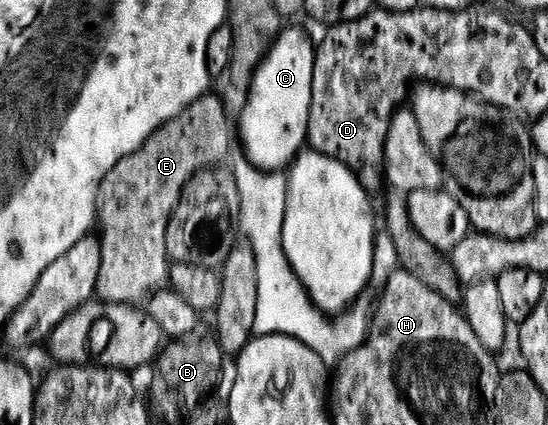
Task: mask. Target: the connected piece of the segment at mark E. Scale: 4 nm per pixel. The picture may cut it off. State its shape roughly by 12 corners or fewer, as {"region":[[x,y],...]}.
{"region":[[206,94],[98,190],[97,297],[137,307],[167,285],[184,188],[231,157]]}

